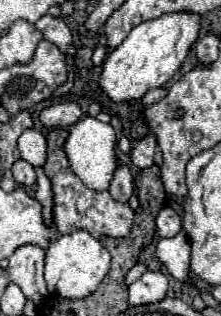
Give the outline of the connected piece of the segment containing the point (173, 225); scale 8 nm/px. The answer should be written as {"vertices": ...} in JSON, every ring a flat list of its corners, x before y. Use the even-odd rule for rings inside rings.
{"vertices":[[163,207,157,215,157,233,159,237,173,237,181,231,181,217,173,207]]}

